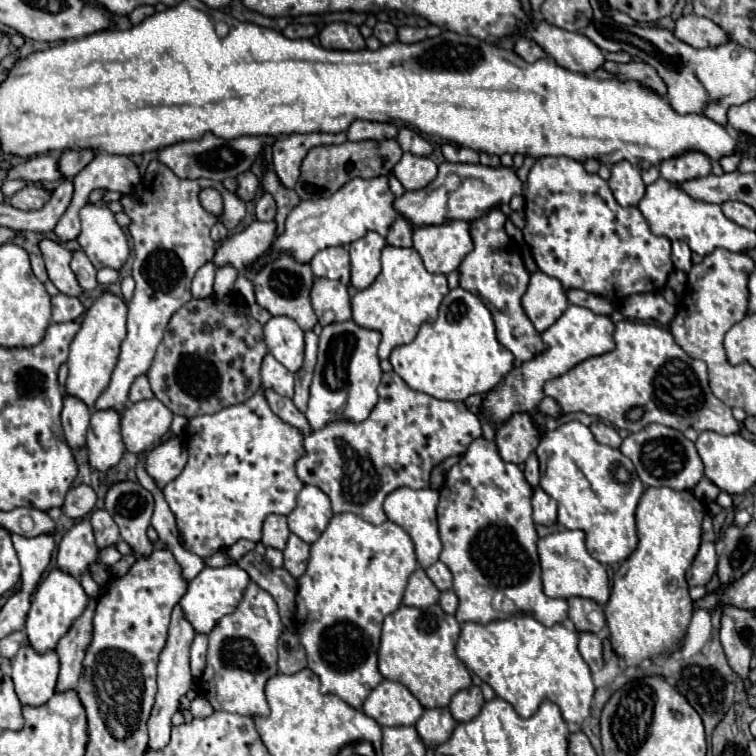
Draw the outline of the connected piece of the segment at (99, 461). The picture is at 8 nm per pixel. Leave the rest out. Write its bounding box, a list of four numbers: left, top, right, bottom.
[88,408,124,472]

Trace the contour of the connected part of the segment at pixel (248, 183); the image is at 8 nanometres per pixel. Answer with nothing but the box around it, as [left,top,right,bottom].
[236,172,258,200]

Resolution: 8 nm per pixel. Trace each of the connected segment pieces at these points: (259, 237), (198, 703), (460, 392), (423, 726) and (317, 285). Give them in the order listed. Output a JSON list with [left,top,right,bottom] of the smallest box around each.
[[214,222,274,270],[190,696,214,718],[390,288,514,400],[416,708,456,748],[310,278,352,326]]

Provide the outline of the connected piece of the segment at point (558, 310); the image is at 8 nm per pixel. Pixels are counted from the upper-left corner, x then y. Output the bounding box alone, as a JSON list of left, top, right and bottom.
[522,272,568,332]

